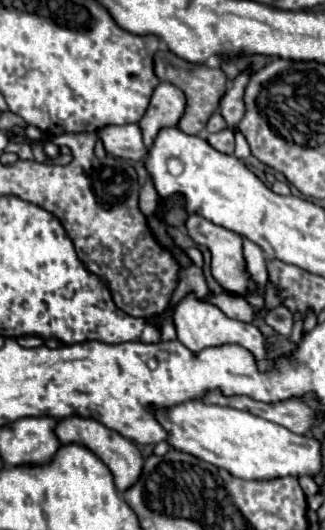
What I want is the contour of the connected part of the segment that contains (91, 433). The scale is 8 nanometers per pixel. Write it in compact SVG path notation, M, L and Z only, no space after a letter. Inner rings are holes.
M70 416L70 418L64 418L58 422L58 428L56 428L56 436L60 438L62 444L82 444L84 448L92 450L114 474L114 484L120 492L126 492L130 486L134 486L134 482L140 478L140 472L142 472L142 454L140 450L136 448L134 442L130 442L128 438L120 436L118 432L102 426L100 422L96 420L86 420L86 418L78 418L78 416Z

